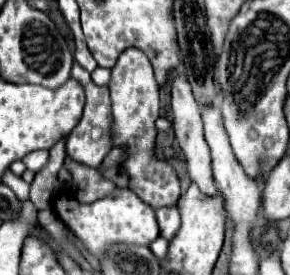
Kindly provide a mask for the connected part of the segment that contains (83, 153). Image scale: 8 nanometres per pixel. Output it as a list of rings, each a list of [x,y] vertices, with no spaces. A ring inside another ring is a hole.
[[[73,63],[71,77],[83,85],[85,95],[87,95],[87,103],[85,103],[85,111],[83,111],[79,125],[71,131],[71,135],[65,141],[67,157],[81,163],[81,165],[87,165],[87,167],[99,167],[101,161],[105,159],[105,155],[111,151],[111,137],[109,137],[109,133],[111,133],[111,99],[109,99],[109,89],[95,85],[91,81],[89,73],[79,63]]]

